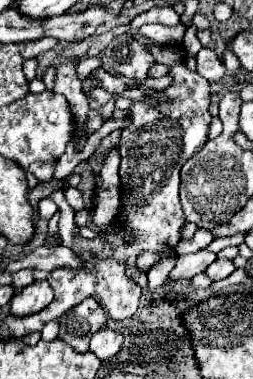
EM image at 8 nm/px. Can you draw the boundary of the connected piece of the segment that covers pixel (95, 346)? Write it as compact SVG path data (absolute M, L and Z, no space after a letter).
M101 329L93 335L89 351L93 351L93 355L97 355L99 361L109 361L111 357L115 357L119 353L121 343L123 343L121 333L111 331L111 329Z

